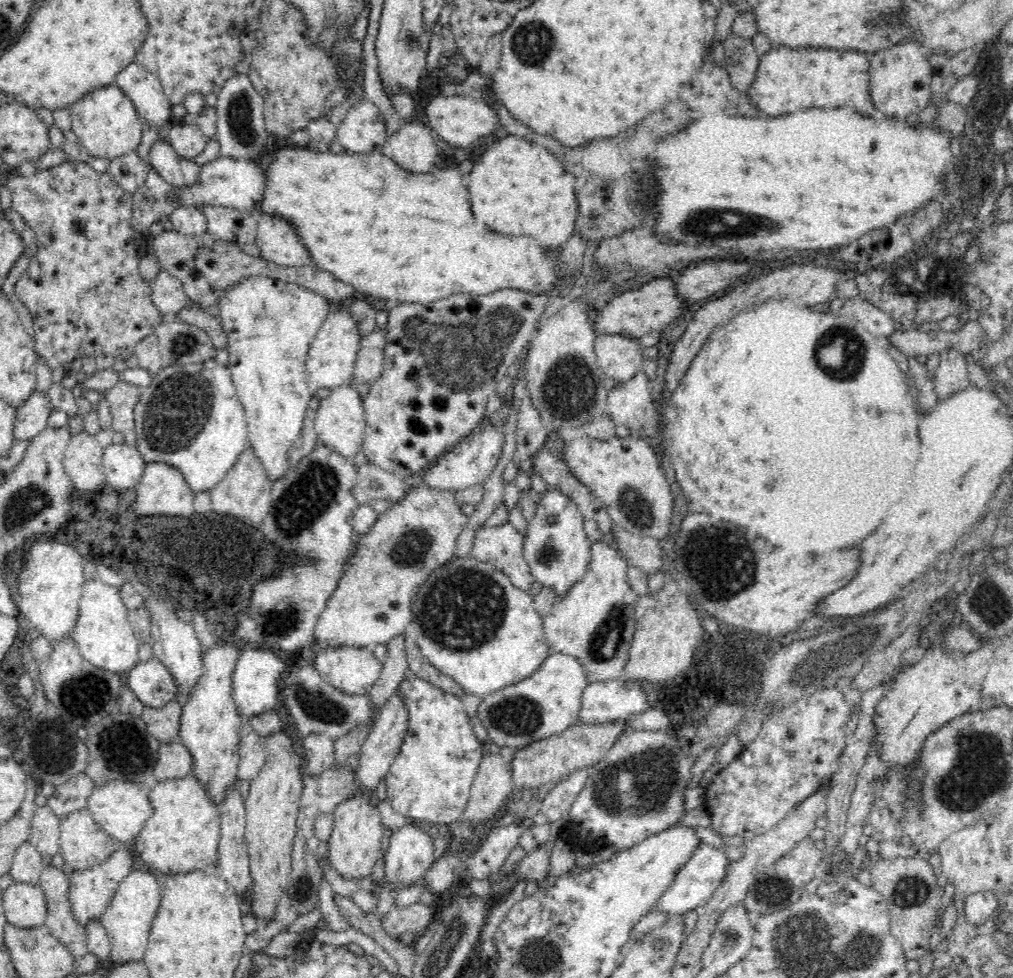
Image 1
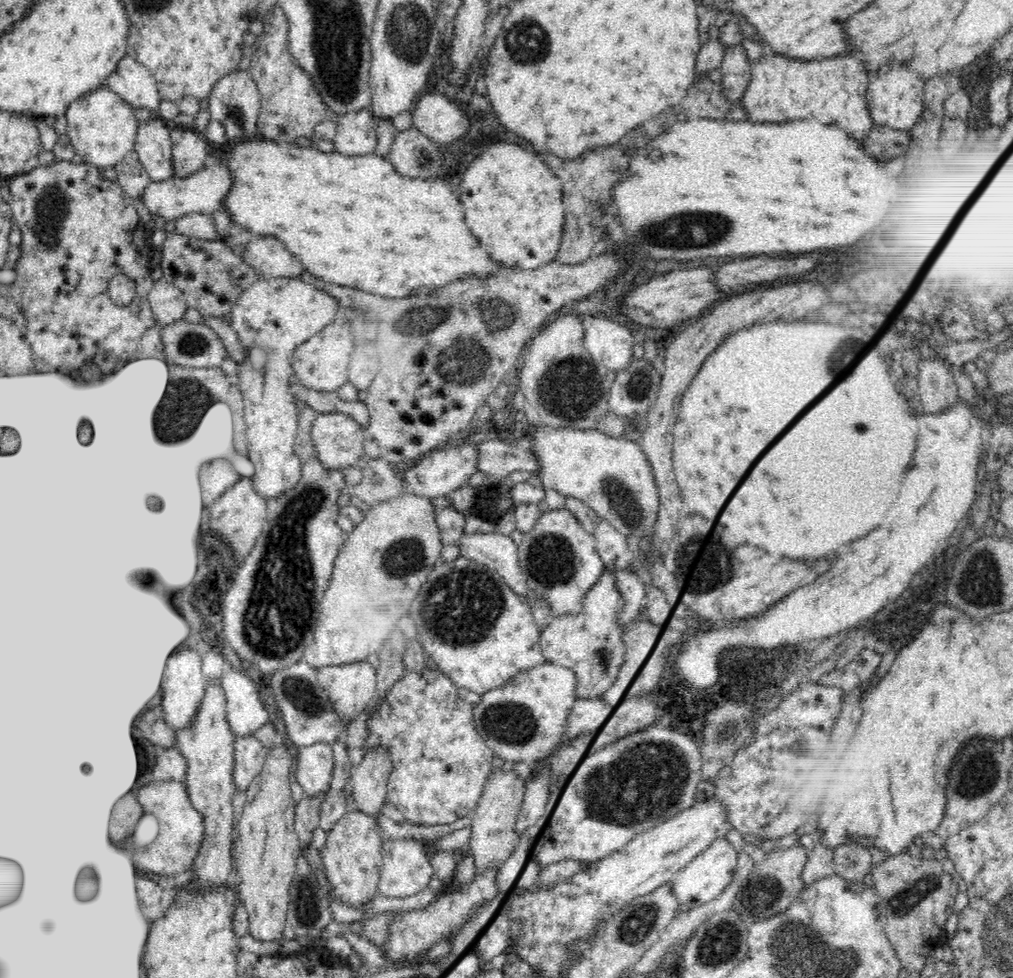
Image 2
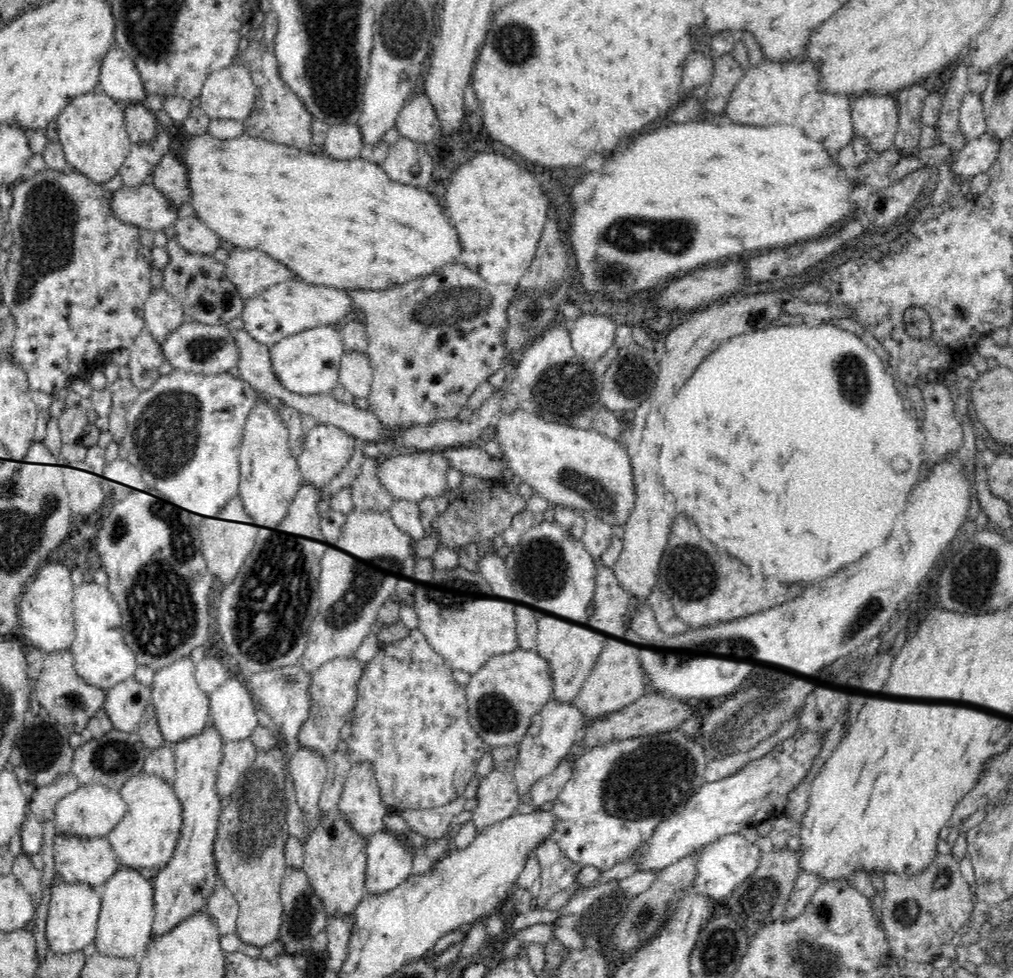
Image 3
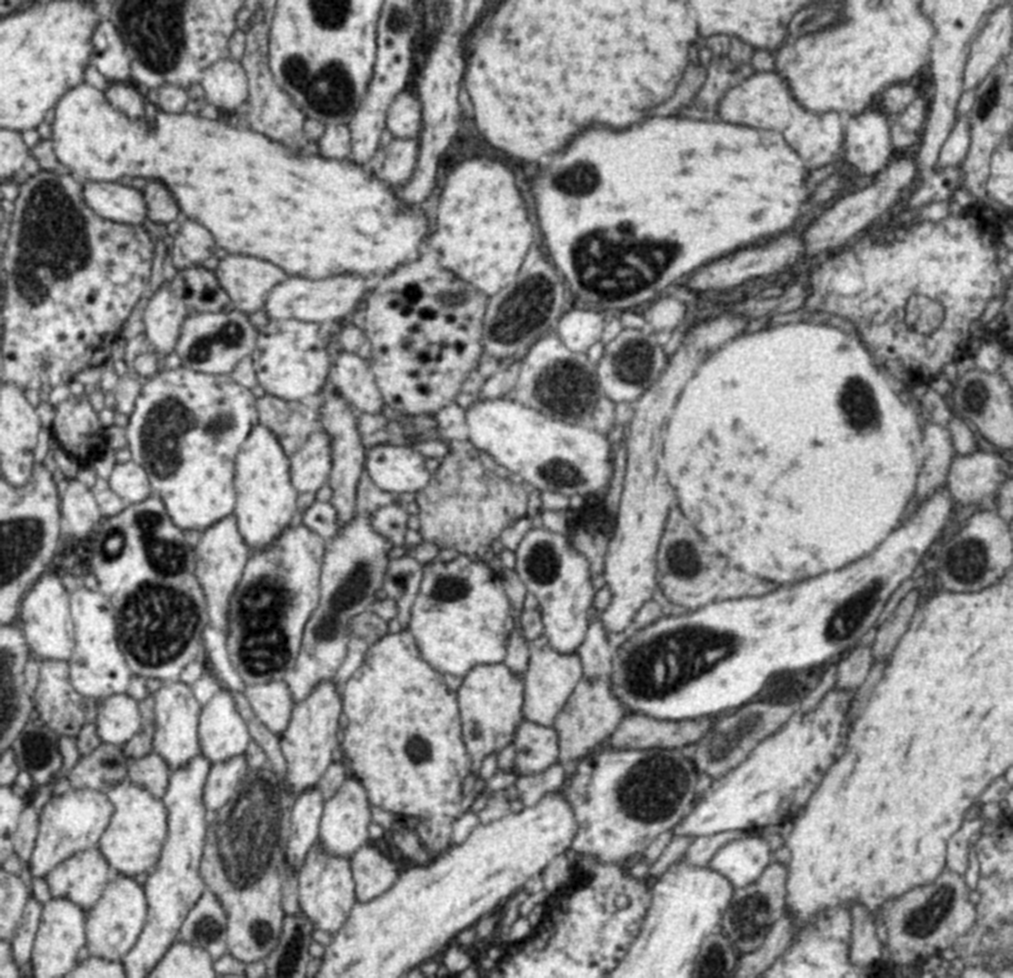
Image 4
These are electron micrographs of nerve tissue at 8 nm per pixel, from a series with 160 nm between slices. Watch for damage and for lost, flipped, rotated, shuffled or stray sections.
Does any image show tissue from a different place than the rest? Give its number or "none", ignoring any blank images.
none

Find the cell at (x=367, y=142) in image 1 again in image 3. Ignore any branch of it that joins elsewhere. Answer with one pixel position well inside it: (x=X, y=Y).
(x=344, y=142)

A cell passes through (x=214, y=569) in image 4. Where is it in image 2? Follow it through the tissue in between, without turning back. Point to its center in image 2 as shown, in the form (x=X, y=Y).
(x=238, y=517)

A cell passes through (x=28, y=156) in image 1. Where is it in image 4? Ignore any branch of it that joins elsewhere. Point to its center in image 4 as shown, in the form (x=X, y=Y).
(x=2, y=152)

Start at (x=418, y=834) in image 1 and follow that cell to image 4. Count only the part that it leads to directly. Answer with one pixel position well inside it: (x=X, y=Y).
(x=374, y=874)

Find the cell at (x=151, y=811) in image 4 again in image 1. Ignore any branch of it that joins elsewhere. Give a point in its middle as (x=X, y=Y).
(x=182, y=836)

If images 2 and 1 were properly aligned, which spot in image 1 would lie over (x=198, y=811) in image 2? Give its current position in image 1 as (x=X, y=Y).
(x=195, y=809)

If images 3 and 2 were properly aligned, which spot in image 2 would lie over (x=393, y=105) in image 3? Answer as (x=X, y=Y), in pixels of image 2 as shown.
(x=396, y=103)

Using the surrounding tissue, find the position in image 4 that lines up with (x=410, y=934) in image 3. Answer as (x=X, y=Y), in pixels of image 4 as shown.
(x=409, y=938)

